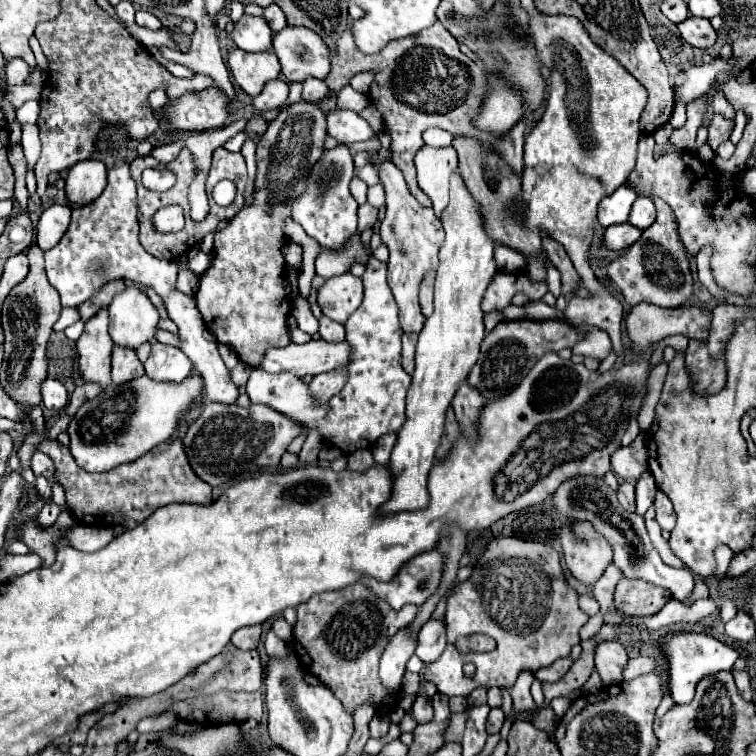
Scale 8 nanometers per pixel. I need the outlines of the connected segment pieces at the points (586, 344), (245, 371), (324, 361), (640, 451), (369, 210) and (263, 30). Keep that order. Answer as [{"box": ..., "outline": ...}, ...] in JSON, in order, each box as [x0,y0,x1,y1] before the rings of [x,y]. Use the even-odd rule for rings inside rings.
[{"box":[574,325,612,361],"outline":[[[576,325],[576,327],[578,329],[586,329],[588,335],[574,347],[574,351],[580,353],[580,355],[586,355],[586,357],[604,361],[608,357],[610,349],[612,349],[608,333],[598,329],[598,327],[588,327],[588,325]]]},{"box":[232,363,250,387],"outline":[[[238,363],[234,369],[232,369],[232,381],[240,387],[246,383],[246,377],[250,375],[250,367],[244,365],[244,363]]]},{"box":[260,339,350,377],"outline":[[[310,339],[304,345],[290,343],[282,349],[270,349],[260,363],[262,369],[270,373],[294,373],[304,377],[306,373],[318,375],[324,371],[334,371],[350,361],[350,343],[326,343],[324,339]]]},{"box":[610,433,648,481],"outline":[[[640,433],[628,447],[620,447],[610,457],[612,471],[624,481],[636,481],[648,469],[646,435]]]},{"box":[358,203,378,233],"outline":[[[370,203],[358,207],[358,233],[370,229],[376,221],[378,221],[378,211]]]},{"box":[232,15,272,53],"outline":[[[244,15],[232,31],[232,39],[238,49],[248,53],[262,53],[272,51],[272,31],[266,25],[264,17]]]}]

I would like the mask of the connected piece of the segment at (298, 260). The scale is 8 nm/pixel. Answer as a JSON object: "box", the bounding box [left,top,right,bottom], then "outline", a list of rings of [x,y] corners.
{"box":[284,241,302,273],"outline":[[[290,241],[290,243],[284,247],[284,255],[286,255],[288,267],[294,269],[294,271],[298,271],[298,273],[302,273],[302,247]]]}

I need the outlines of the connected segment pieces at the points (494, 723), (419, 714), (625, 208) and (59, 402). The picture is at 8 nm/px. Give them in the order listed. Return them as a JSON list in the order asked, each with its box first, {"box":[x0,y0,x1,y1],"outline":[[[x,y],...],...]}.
[{"box":[486,709,504,735],"outline":[[[492,709],[490,715],[488,715],[488,721],[486,721],[486,731],[492,735],[492,733],[500,733],[502,729],[502,723],[504,723],[504,713],[502,709]]]},{"box":[412,695,434,723],"outline":[[[416,695],[416,701],[412,705],[412,717],[418,721],[418,723],[428,723],[432,717],[434,717],[434,709],[430,705],[430,699],[426,695]]]},{"box":[598,185,638,227],"outline":[[[622,185],[618,191],[608,195],[598,207],[598,223],[602,227],[610,227],[616,223],[626,223],[630,215],[630,207],[638,195],[634,189]]]},{"box":[42,379,68,411],"outline":[[[44,379],[42,381],[42,405],[48,409],[48,411],[62,411],[68,403],[68,393],[64,389],[64,385],[58,381],[58,379]]]}]

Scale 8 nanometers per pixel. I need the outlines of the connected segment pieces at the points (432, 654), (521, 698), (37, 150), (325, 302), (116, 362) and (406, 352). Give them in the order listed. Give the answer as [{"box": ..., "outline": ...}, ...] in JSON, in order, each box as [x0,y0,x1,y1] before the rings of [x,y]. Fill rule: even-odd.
[{"box":[416,619,446,665],"outline":[[[442,619],[426,621],[418,635],[418,647],[416,655],[428,665],[440,659],[446,647],[446,627],[442,625]]]},{"box":[510,673,534,709],"outline":[[[524,673],[522,677],[518,677],[516,685],[510,689],[510,695],[514,699],[516,709],[534,709],[534,701],[532,701],[532,695],[530,695],[532,681],[534,681],[534,675]]]},{"box":[20,124,41,170],"outline":[[[37,124],[23,125],[20,144],[23,148],[28,169],[33,170],[41,153],[41,141]]]},{"box":[318,273,362,323],"outline":[[[352,273],[330,277],[318,293],[318,305],[324,315],[344,323],[362,303],[362,281]]]},{"box":[112,349,144,385],"outline":[[[118,349],[112,351],[112,381],[116,385],[128,383],[132,379],[138,379],[144,375],[144,367],[140,359],[136,357],[134,349]]]},{"box":[402,333,416,375],"outline":[[[404,333],[402,335],[402,367],[406,373],[412,375],[414,371],[414,349],[416,349],[416,333]]]}]

